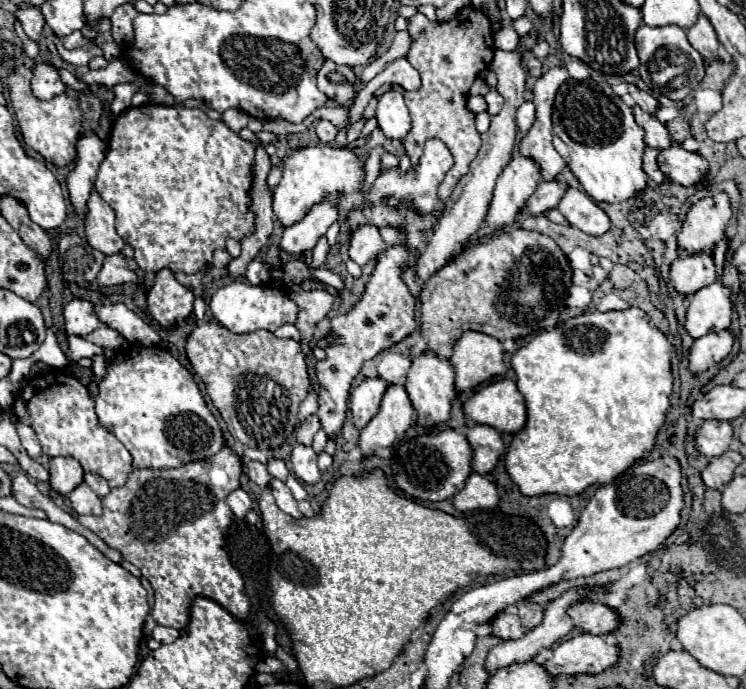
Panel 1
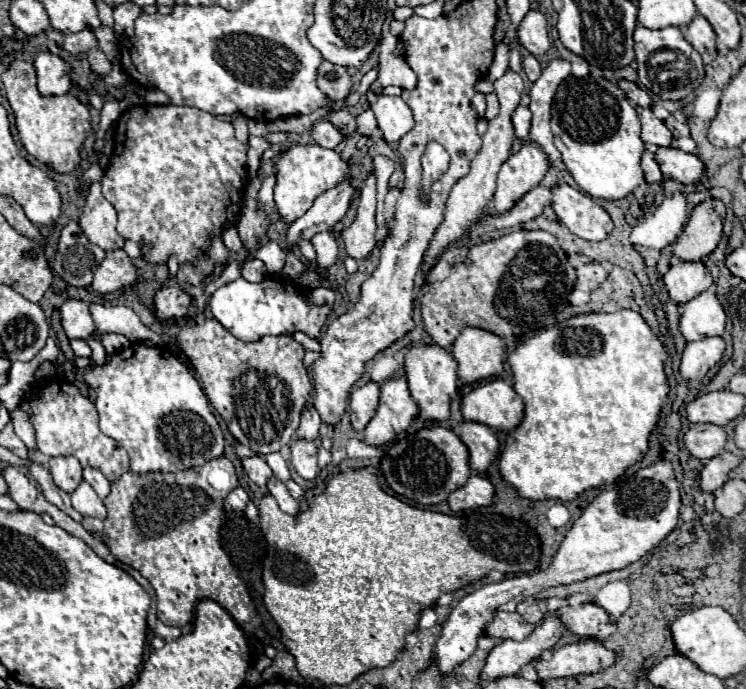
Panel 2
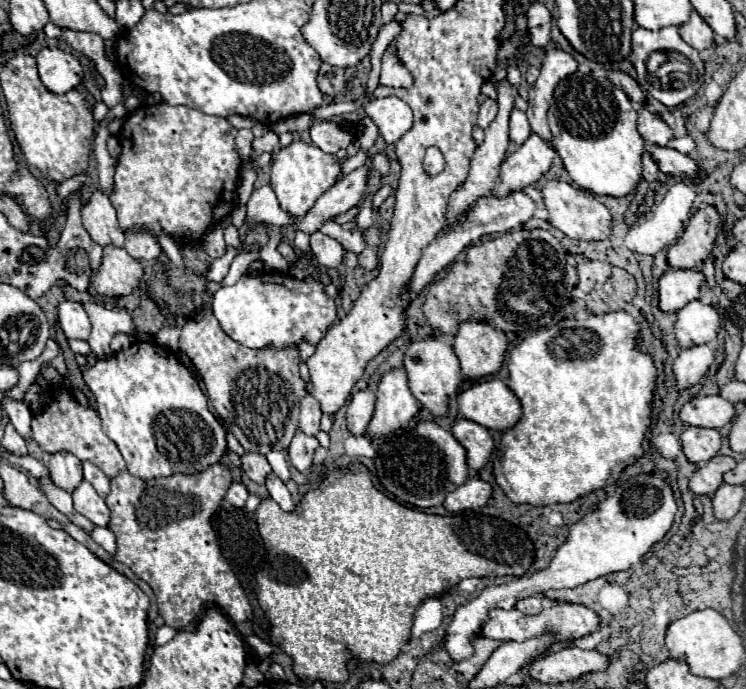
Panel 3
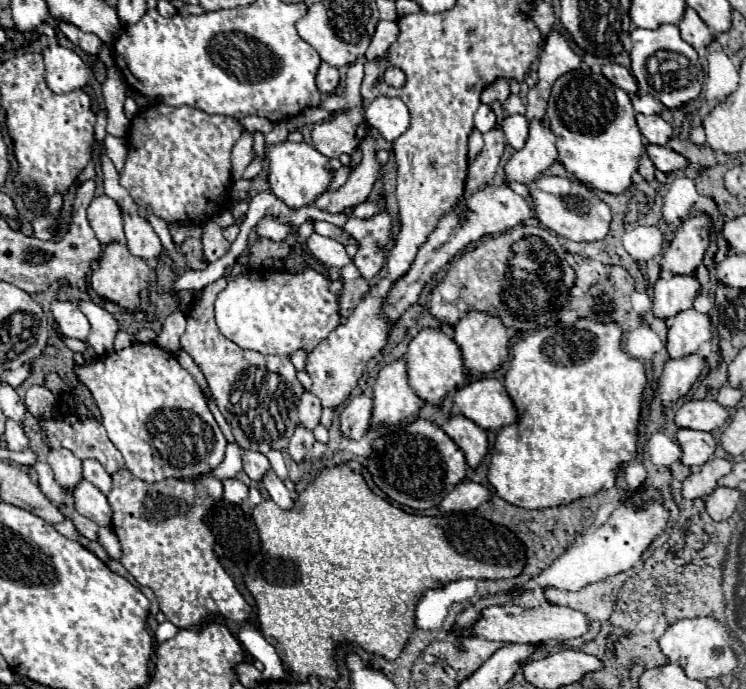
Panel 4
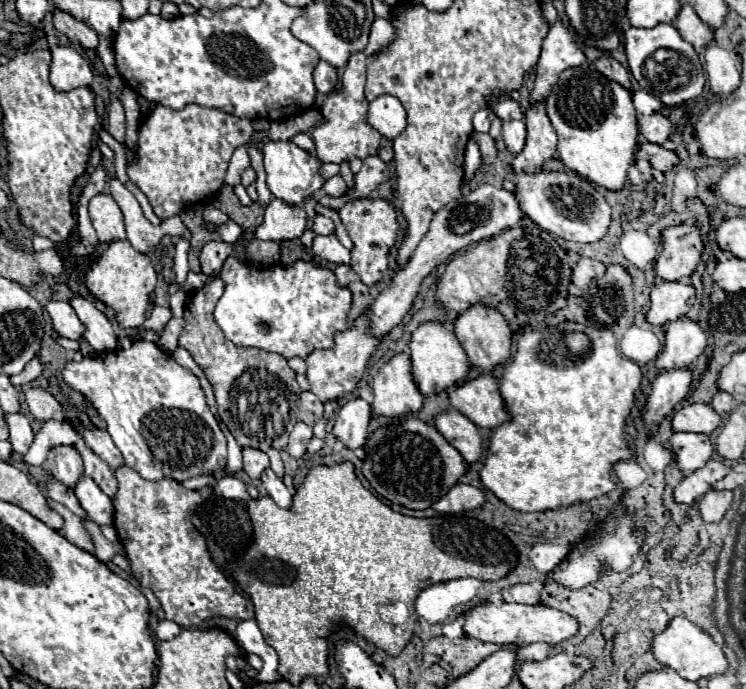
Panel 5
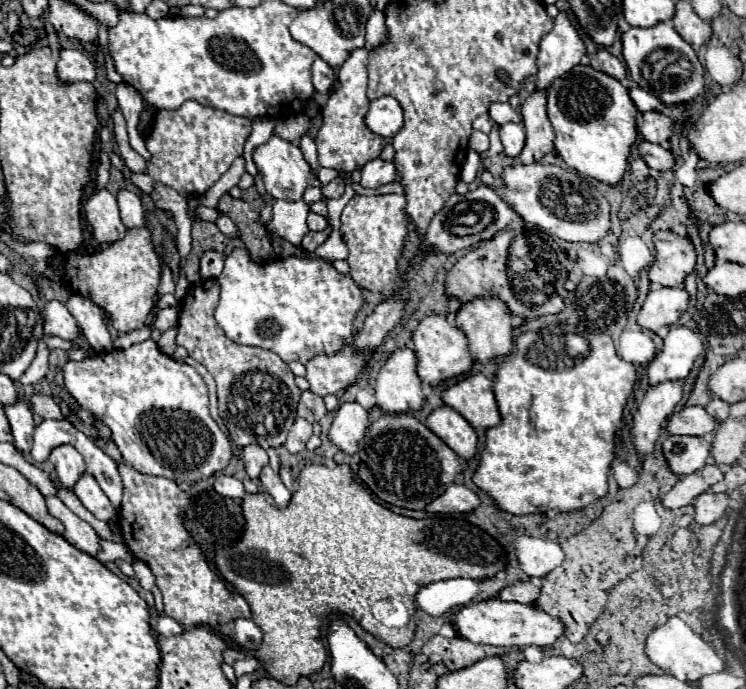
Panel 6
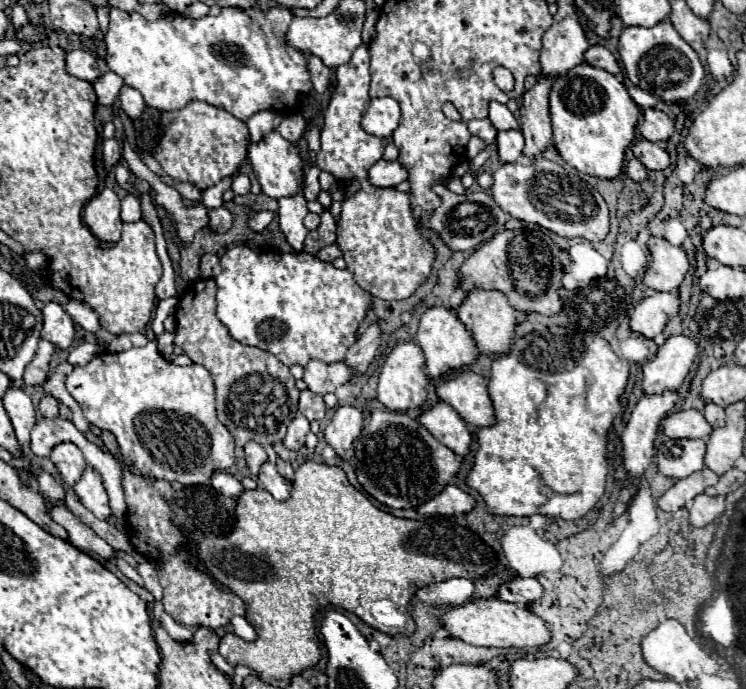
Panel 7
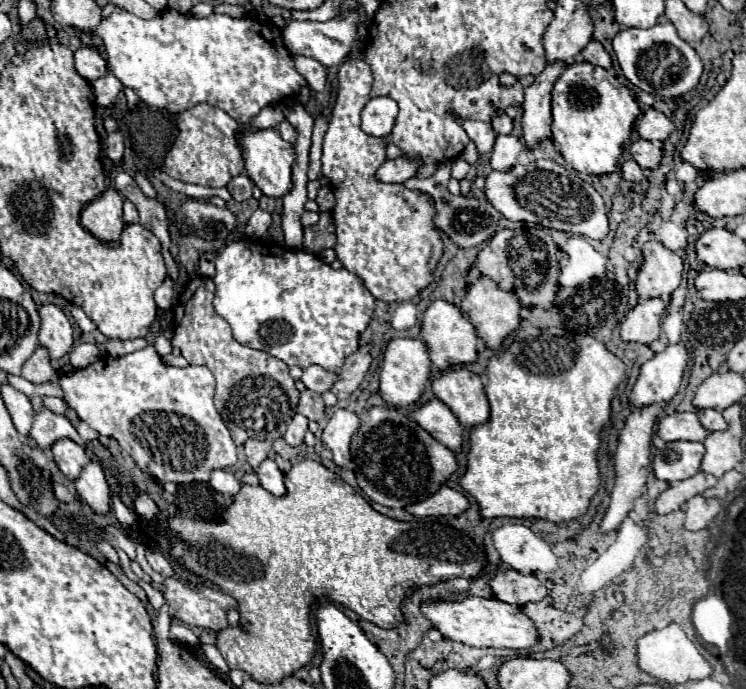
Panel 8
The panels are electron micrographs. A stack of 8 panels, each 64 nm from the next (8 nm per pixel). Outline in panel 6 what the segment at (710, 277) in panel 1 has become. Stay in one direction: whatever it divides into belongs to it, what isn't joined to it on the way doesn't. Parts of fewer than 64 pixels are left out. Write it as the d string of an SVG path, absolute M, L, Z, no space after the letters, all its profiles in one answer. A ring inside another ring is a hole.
M652 288L642 304L636 322L644 330L658 332L662 326L674 324L682 310L688 308L688 294L684 288Z

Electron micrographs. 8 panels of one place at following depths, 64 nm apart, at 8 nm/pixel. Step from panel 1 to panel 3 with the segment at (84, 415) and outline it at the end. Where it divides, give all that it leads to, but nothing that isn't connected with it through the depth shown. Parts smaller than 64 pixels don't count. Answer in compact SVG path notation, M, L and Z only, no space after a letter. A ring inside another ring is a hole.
M66 390L52 392L52 402L48 404L48 408L44 408L40 414L32 416L32 436L40 444L42 450L46 450L50 454L66 450L82 462L86 462L86 460L94 462L98 468L104 470L104 474L108 478L116 476L118 472L122 472L126 468L126 462L124 462L122 454L118 452L116 444L102 432L98 414L90 408L82 408Z

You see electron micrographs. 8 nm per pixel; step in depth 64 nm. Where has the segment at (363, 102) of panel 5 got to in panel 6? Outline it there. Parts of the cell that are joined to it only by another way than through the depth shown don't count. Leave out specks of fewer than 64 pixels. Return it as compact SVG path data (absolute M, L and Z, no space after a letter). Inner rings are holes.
M356 48L352 56L340 66L338 80L340 88L336 88L324 110L324 124L316 134L316 146L318 146L318 162L324 168L334 168L338 172L352 174L354 170L362 170L366 162L380 158L382 152L382 138L376 136L374 132L366 130L364 116L368 112L368 96L366 96L366 86L368 86L368 50L366 48Z

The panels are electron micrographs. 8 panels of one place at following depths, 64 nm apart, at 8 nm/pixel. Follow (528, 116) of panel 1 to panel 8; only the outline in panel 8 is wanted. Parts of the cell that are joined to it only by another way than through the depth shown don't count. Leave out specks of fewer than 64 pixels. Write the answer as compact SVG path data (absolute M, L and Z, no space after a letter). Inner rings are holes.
M510 134L508 136L498 136L496 144L492 148L492 156L490 156L492 170L508 172L510 168L516 166L516 158L522 150L524 150L524 146L516 136L510 136Z

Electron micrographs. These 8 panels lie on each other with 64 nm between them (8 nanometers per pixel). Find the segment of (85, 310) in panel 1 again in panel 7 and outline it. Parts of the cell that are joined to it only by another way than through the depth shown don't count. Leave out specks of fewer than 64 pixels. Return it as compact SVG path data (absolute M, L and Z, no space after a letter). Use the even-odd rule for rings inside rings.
M48 302L42 308L44 328L40 338L48 340L56 346L56 350L68 350L74 340L74 324L72 318L66 314L66 310L60 304Z

